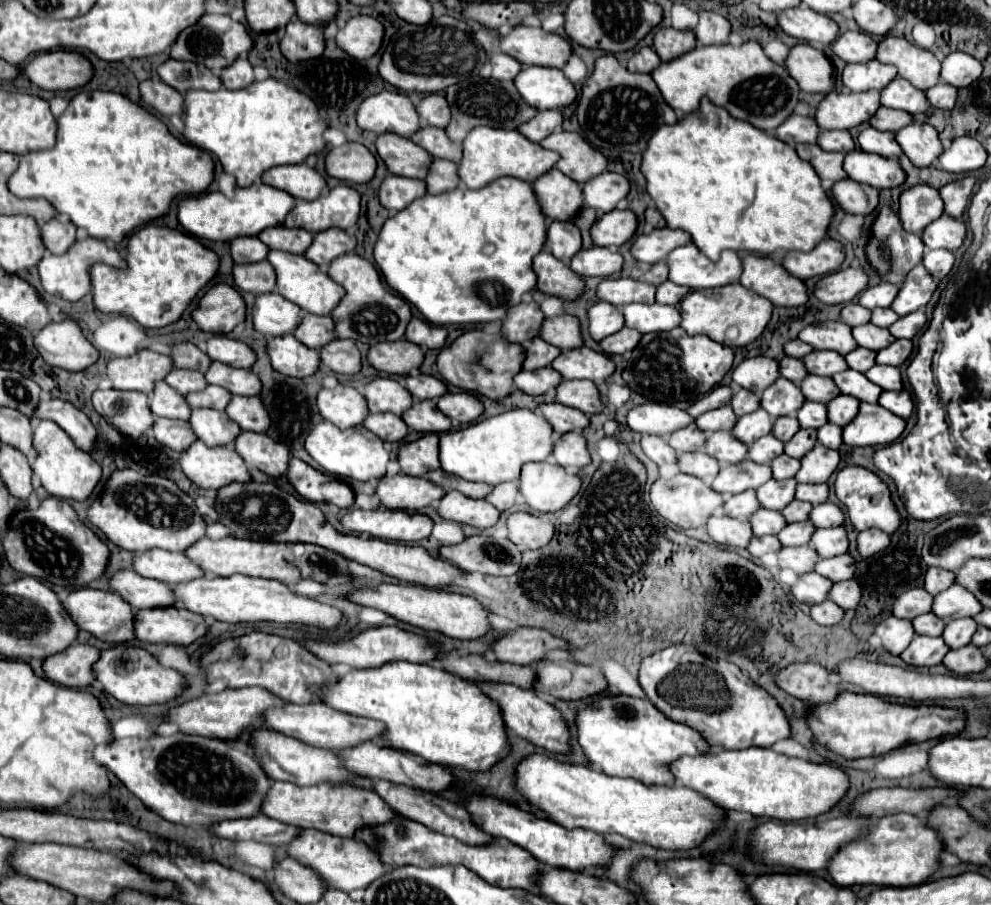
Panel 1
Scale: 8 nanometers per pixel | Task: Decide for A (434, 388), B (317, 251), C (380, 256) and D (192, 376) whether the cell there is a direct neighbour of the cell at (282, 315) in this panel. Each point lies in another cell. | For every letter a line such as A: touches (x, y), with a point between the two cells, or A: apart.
A: apart
B: apart
C: apart
D: apart

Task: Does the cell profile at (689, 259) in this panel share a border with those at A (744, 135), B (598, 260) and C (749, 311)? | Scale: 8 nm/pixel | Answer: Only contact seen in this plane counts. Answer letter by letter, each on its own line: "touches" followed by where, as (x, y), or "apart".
A: touches (719, 254)
B: apart
C: touches (713, 286)

